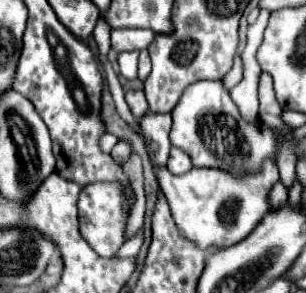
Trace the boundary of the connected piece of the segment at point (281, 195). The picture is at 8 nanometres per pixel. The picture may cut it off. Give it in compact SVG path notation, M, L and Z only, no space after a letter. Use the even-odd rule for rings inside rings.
M278 180L269 193L269 210L273 210L273 208L278 208L279 206L281 206L281 204L284 204L287 199L288 190L282 184L282 182Z

